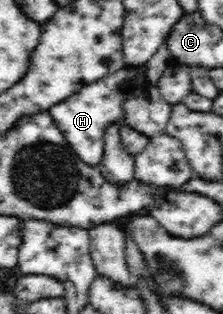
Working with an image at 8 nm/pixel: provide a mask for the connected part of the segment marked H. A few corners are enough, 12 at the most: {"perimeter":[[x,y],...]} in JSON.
{"perimeter":[[124,66],[49,108],[90,166],[122,126],[138,67]]}

